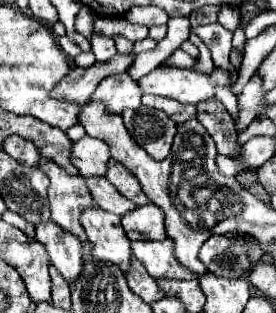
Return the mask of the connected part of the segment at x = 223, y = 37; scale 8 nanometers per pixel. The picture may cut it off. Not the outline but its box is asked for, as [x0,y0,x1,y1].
[192,22,238,86]

